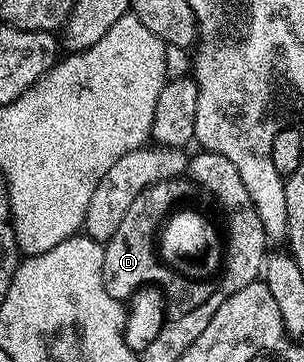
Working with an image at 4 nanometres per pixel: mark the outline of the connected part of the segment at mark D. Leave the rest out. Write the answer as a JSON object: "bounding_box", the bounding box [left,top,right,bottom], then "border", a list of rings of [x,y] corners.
{"bounding_box":[104,177,213,300],"border":[[[190,177],[170,178],[161,180],[157,184],[149,184],[137,200],[125,212],[121,219],[121,224],[117,227],[117,232],[104,245],[104,286],[109,292],[109,296],[120,300],[127,300],[131,295],[144,286],[158,287],[166,292],[172,298],[179,298],[183,294],[184,283],[180,275],[176,274],[171,267],[164,264],[163,259],[159,257],[157,249],[157,235],[164,222],[171,217],[176,208],[184,204],[191,204],[196,198],[198,205],[207,208],[212,205],[213,199],[206,190],[195,185]]]}

